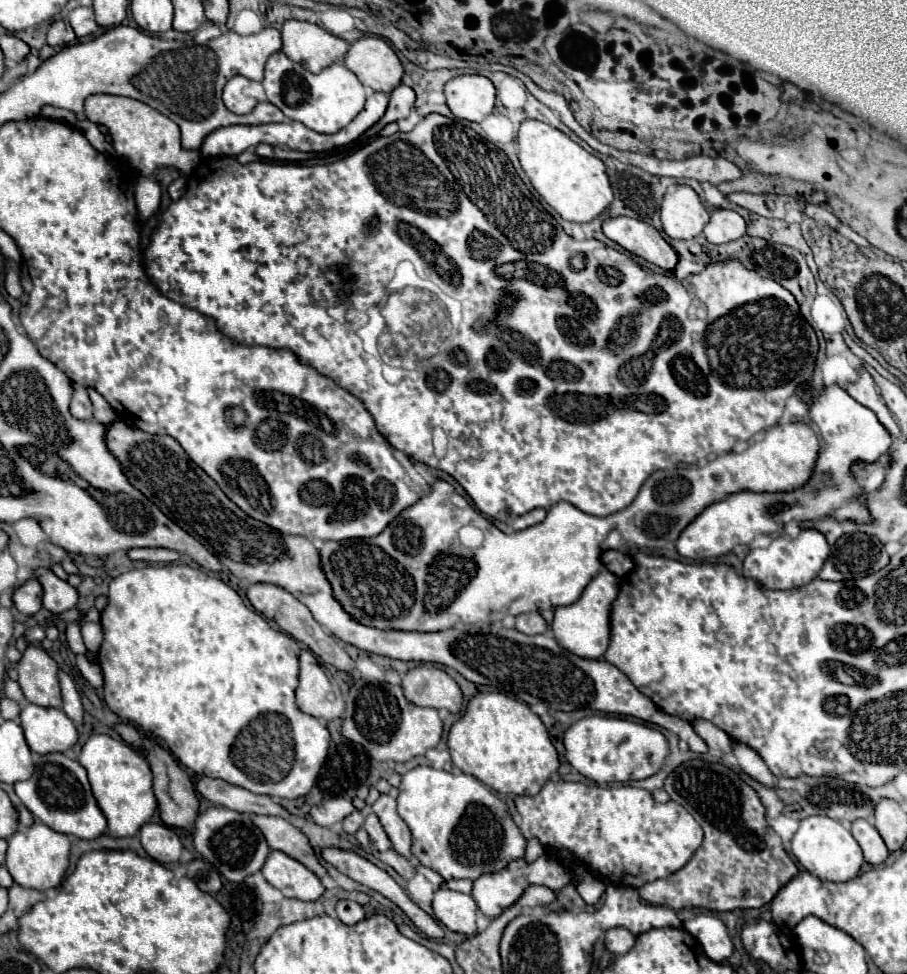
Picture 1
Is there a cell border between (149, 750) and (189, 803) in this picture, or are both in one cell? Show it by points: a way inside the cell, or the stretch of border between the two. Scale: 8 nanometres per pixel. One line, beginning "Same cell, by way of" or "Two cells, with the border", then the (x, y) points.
Same cell, by way of (172, 766)

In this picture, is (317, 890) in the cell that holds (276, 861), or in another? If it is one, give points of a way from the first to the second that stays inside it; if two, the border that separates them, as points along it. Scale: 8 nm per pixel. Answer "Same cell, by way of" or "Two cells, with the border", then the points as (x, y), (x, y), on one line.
Same cell, by way of (298, 867), (306, 888)

